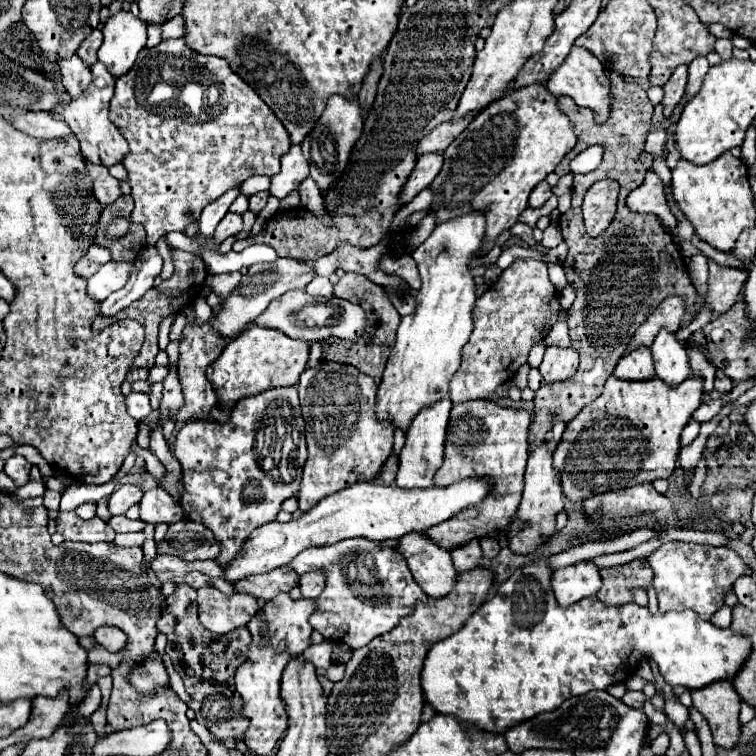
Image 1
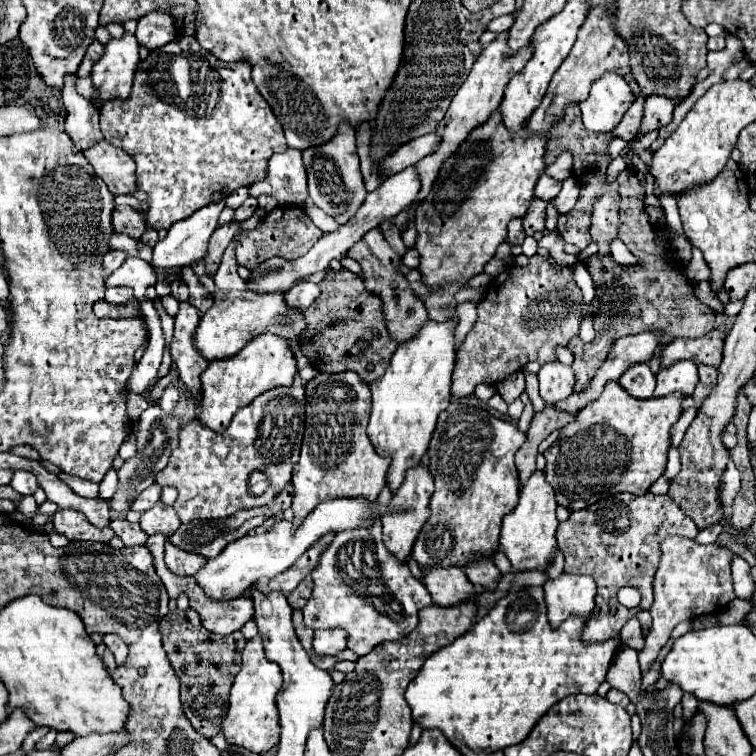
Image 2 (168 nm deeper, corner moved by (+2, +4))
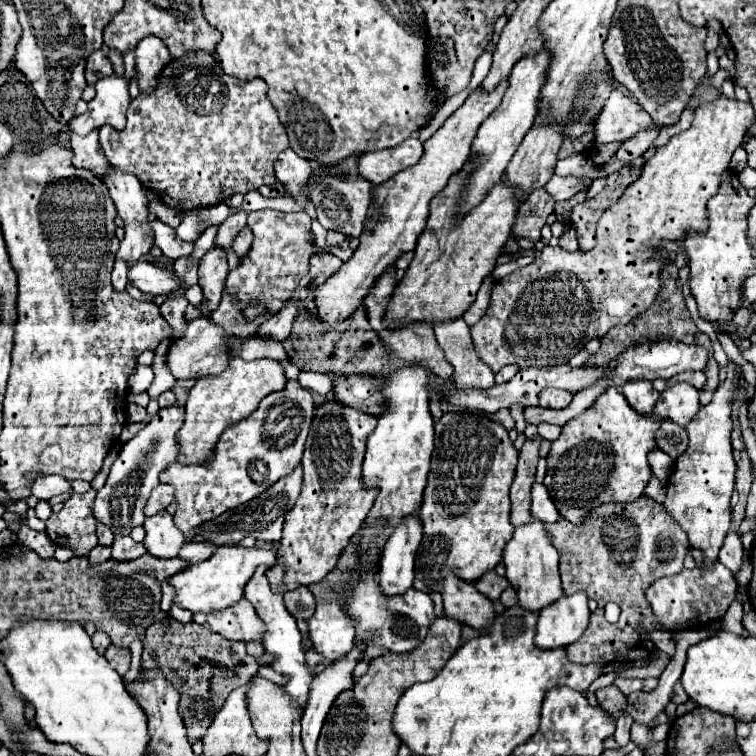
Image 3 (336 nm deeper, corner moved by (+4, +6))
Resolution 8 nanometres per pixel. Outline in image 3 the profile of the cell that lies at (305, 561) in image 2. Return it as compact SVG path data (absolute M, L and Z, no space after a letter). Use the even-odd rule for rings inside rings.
M336 400L316 408L302 458L304 488L300 500L284 520L278 560L266 572L272 592L286 594L298 586L310 586L316 584L316 580L324 580L330 568L336 566L340 552L348 546L348 540L362 526L376 498L376 490L364 490L360 480L364 440L372 428L376 428L374 416L356 412Z

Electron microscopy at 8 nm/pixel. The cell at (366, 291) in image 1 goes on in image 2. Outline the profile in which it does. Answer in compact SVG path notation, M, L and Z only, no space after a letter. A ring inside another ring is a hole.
M342 268L338 274L328 272L324 276L324 280L320 282L320 290L322 290L320 296L304 312L308 328L300 338L302 352L310 358L310 364L316 370L322 370L322 372L354 370L366 382L378 380L384 374L384 370L386 370L386 366L390 362L390 356L394 354L394 350L398 346L398 344L394 344L394 340L390 338L390 332L386 330L386 322L384 322L384 314L382 314L382 300L376 294L370 294L364 288L364 280L358 274L354 274L354 272L346 270L346 268Z

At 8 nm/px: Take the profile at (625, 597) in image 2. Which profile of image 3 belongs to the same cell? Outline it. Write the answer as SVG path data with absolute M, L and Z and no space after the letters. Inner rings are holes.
M714 562L710 568L696 566L694 570L682 570L676 576L656 580L648 588L646 598L666 630L686 630L702 626L710 620L720 620L726 614L728 606L734 602L736 590L738 584L734 580L734 574L728 572L724 564Z

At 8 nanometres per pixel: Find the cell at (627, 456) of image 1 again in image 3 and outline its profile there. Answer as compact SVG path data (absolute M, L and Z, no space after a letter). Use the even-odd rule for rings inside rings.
M614 386L606 388L606 392L588 410L584 410L580 416L562 426L562 434L558 436L558 440L552 442L552 450L546 458L548 472L544 478L544 486L548 488L550 498L554 500L560 516L572 524L582 524L588 512L598 504L606 502L626 504L640 498L652 476L646 456L652 448L656 448L654 440L656 428L660 428L660 420L656 420L654 416L638 416L630 408L626 398L620 394L620 390Z

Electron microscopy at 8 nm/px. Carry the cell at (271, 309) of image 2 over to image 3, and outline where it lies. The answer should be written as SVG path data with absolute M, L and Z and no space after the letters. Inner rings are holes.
M198 318L192 320L186 328L186 336L172 342L166 354L168 370L176 380L198 380L204 376L216 376L224 372L228 366L228 350L226 350L226 336L224 328L214 324L210 318Z

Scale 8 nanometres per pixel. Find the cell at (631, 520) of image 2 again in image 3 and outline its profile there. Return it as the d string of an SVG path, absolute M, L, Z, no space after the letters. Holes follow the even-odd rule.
M640 496L638 500L628 502L628 504L602 504L596 510L592 510L588 514L588 518L584 520L584 524L580 524L580 526L570 524L568 520L560 518L554 524L546 524L544 528L548 528L548 536L552 538L554 548L560 552L560 576L562 576L564 594L570 596L572 592L584 590L588 594L588 598L598 602L598 608L590 614L590 624L588 624L586 632L580 636L578 642L574 642L572 646L566 648L568 660L572 660L576 664L578 662L580 664L630 662L632 660L630 650L634 650L638 646L646 648L648 634L652 630L664 630L646 600L646 590L658 578L674 576L676 572L682 570L682 562L690 548L688 536L684 534L680 524L676 524L676 520L672 520L672 516L666 512L666 508L662 504L650 500L648 496ZM606 602L616 602L622 608L620 620L616 624L610 624L604 618Z

